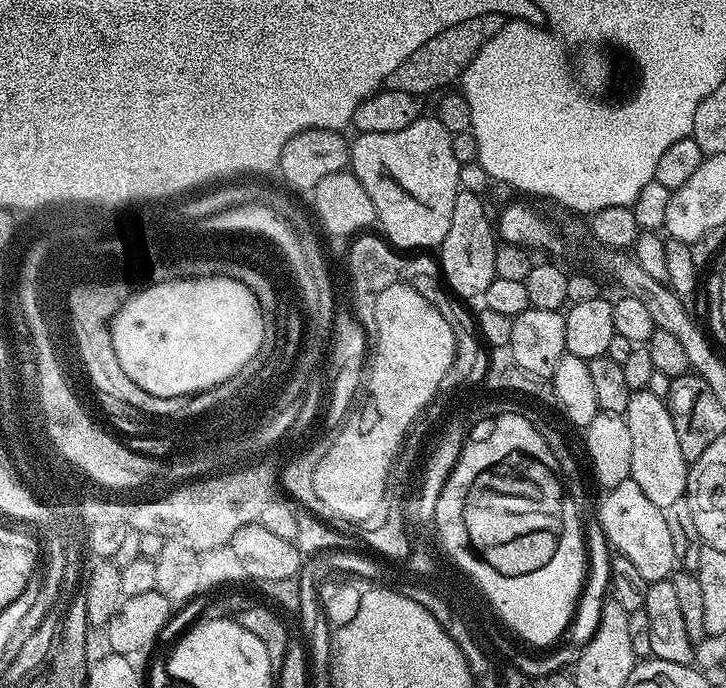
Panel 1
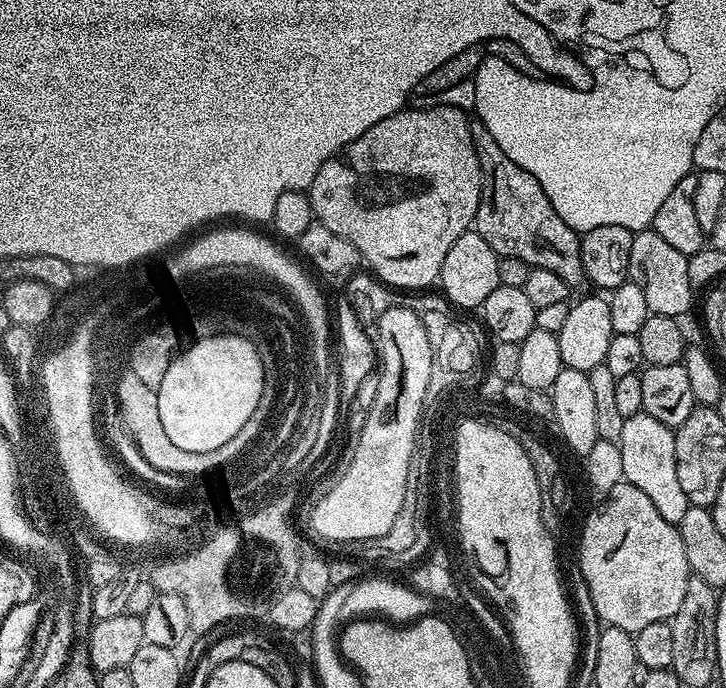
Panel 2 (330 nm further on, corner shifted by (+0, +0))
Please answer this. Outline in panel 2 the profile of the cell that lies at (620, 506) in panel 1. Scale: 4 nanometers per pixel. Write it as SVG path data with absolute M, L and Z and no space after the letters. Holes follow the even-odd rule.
M625 482L614 486L614 490L607 492L603 500L606 501L606 506L608 506L608 526L602 526L602 528L596 528L596 532L590 532L590 534L602 534L602 546L594 546L594 542L584 542L582 568L578 571L584 576L586 584L591 585L593 596L596 600L594 610L600 615L601 621L607 627L626 630L633 634L638 630L642 630L642 626L650 626L650 622L671 621L672 616L678 614L678 606L682 606L682 597L686 594L686 582L690 575L688 563L686 562L686 546L682 546L679 527L666 522L666 518L662 518L662 514L658 514L657 508L654 507L654 502L650 502L650 498L646 498L646 494L642 494L642 490L638 490L638 486L633 484Z

